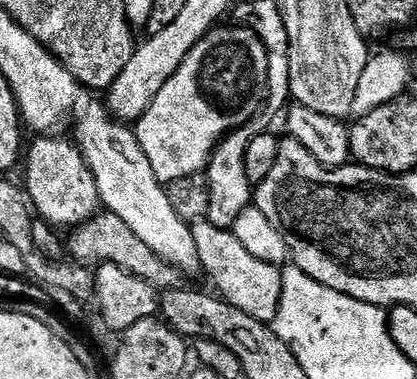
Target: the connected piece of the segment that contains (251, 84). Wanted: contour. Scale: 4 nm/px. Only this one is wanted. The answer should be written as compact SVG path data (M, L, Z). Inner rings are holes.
M217 26L211 29L209 33L188 53L178 72L163 86L163 89L156 94L151 101L149 108L137 117L136 135L138 144L142 148L142 153L148 158L148 162L152 162L152 170L156 174L156 178L164 186L174 186L179 182L189 181L189 176L194 176L198 171L205 169L210 163L210 158L214 154L215 148L222 143L223 139L232 132L238 131L240 128L247 127L251 122L250 119L257 114L262 108L262 103L266 100L266 92L271 91L270 87L270 55L266 53L266 43L258 37L253 27L246 28L224 28L225 26Z

